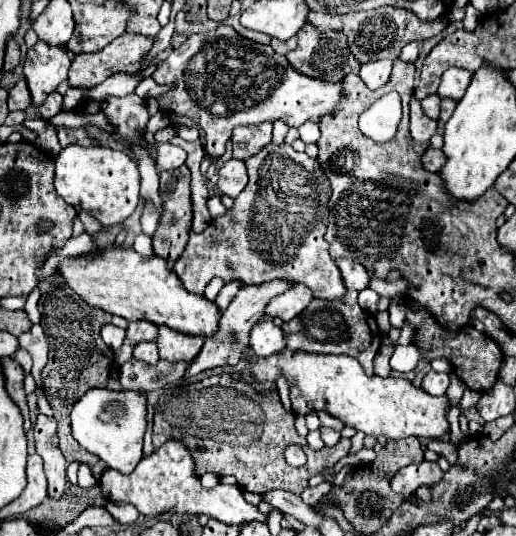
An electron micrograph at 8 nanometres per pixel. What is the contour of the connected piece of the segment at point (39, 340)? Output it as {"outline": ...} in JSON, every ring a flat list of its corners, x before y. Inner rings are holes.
{"outline":[[33,324,25,334,19,336,19,344,29,350,31,358,33,358,33,368,31,368,31,374,33,378,37,380,37,386,41,386,41,380,39,380,39,374,43,370,43,366,47,364,47,338,43,334,43,328,41,324]]}

